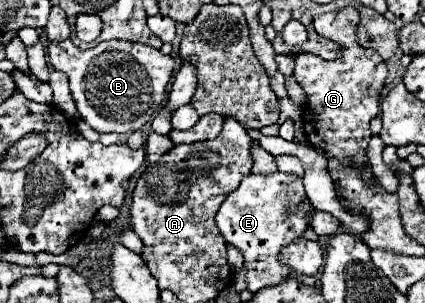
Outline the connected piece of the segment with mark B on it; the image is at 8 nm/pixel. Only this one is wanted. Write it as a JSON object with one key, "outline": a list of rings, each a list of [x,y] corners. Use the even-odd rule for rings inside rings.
{"outline":[[[68,39],[50,43],[46,51],[52,67],[68,75],[80,117],[98,133],[134,133],[148,125],[164,101],[166,85],[174,69],[170,55],[162,55],[158,49],[142,43],[116,39],[86,51],[74,47]]]}

